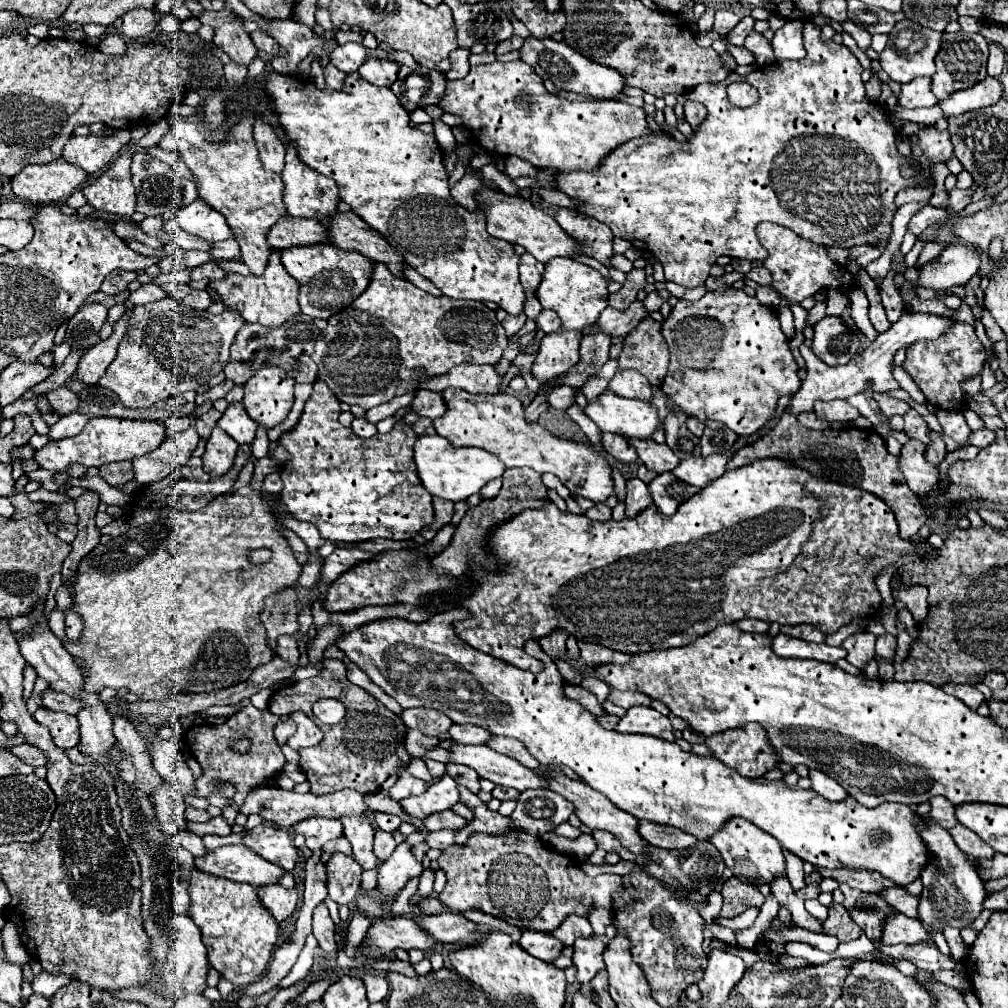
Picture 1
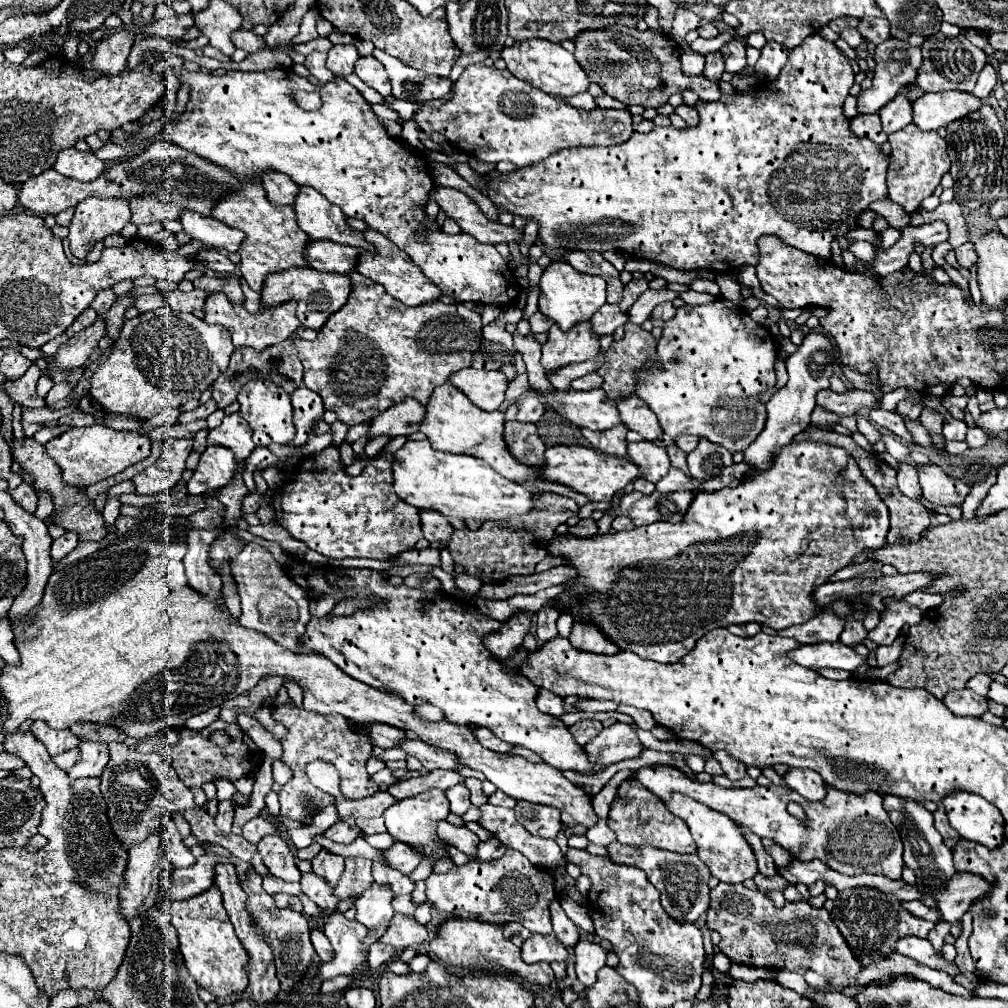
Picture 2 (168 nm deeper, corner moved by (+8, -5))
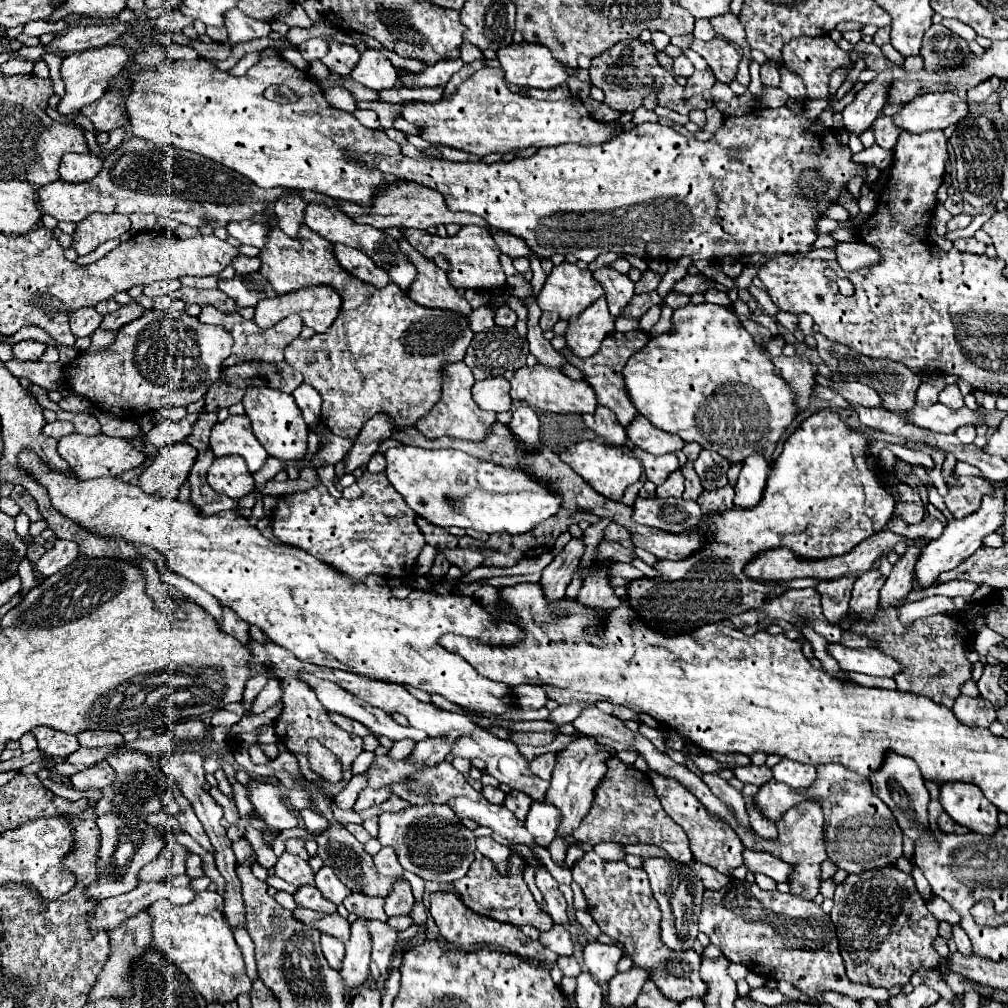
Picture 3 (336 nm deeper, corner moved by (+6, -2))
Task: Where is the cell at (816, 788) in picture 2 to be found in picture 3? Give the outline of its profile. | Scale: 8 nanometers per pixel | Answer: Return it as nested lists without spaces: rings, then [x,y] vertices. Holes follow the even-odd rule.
[[[782,758],[772,768],[772,772],[774,772],[774,778],[778,782],[794,786],[796,790],[808,788],[816,780],[816,768],[814,766],[806,766],[806,764],[800,764],[800,762],[790,762],[786,758]]]

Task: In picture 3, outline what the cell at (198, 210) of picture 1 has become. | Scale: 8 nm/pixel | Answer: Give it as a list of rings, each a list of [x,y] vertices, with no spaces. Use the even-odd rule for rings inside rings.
[[[242,220],[242,222],[230,222],[226,226],[228,234],[236,236],[242,244],[250,244],[256,248],[266,246],[268,240],[268,224],[264,222],[256,222],[256,220]]]

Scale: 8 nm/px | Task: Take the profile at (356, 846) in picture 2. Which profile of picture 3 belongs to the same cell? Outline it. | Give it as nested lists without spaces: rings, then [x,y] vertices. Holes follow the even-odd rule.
[[[382,848],[376,856],[374,856],[374,864],[378,868],[380,874],[384,876],[402,876],[404,868],[398,862],[398,856],[394,854],[392,848]]]

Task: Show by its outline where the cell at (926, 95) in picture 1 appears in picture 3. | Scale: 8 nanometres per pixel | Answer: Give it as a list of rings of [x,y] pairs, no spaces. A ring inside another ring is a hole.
[[[878,116],[872,124],[872,130],[874,130],[874,138],[876,138],[876,144],[882,146],[884,150],[892,150],[896,146],[896,140],[898,140],[898,134],[900,134],[900,128],[896,128],[892,124],[892,118],[890,116]]]

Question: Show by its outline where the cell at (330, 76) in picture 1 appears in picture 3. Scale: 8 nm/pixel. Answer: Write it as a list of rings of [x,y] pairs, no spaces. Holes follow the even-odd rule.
[[[310,38],[302,44],[296,46],[300,50],[300,54],[310,62],[310,60],[318,60],[328,52],[328,42],[324,38]]]

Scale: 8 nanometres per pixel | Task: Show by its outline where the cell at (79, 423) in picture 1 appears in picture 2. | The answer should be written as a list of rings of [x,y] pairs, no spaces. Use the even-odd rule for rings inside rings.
[[[44,425],[36,435],[34,435],[34,439],[38,441],[38,443],[48,443],[50,439],[54,439],[54,437],[58,437],[58,435],[62,435],[62,433],[66,433],[70,427],[66,427],[66,425],[56,425],[56,427],[48,427],[48,425]]]

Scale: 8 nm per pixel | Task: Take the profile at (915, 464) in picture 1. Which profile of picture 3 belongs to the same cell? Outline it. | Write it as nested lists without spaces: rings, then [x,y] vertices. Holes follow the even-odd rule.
[[[960,476],[958,480],[950,480],[948,490],[950,492],[944,502],[956,518],[966,518],[968,514],[974,514],[982,504],[982,498],[994,494],[994,486],[986,478],[976,476]]]

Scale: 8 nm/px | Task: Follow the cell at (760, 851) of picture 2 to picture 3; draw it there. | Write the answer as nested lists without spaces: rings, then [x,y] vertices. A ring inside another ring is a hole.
[[[702,774],[702,780],[710,786],[710,790],[712,790],[722,802],[726,802],[726,804],[734,810],[738,822],[740,822],[742,826],[750,828],[750,822],[748,822],[748,814],[746,814],[746,808],[744,808],[744,798],[742,798],[742,794],[740,794],[736,788],[732,788],[726,780],[722,780],[718,774]]]

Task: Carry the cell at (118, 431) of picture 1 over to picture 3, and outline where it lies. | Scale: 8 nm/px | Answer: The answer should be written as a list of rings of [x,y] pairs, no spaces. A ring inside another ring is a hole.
[[[68,434],[58,442],[58,454],[68,462],[68,466],[80,480],[92,480],[92,478],[100,478],[100,476],[120,476],[122,472],[126,472],[130,468],[138,468],[146,460],[146,456],[142,452],[138,452],[136,448],[132,448],[132,444],[128,440],[112,438],[106,434],[100,434],[100,436]]]

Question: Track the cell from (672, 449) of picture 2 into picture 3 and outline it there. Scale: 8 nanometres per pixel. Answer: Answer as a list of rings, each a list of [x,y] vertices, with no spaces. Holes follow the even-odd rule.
[[[688,462],[684,468],[682,468],[682,474],[686,478],[686,490],[684,490],[684,500],[696,500],[700,494],[702,494],[702,484],[700,484],[700,478],[698,474],[694,472],[692,468],[692,462]]]

